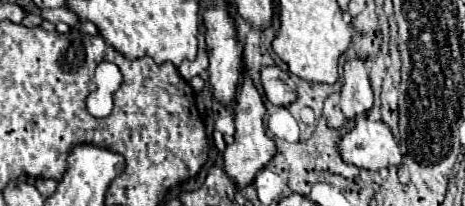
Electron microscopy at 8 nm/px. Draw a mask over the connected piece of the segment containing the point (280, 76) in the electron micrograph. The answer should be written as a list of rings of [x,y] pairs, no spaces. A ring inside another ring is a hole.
[[[276,65],[260,69],[260,81],[264,93],[272,105],[290,105],[296,99],[296,87],[288,73],[280,71]]]

